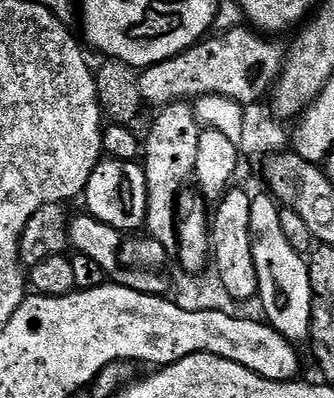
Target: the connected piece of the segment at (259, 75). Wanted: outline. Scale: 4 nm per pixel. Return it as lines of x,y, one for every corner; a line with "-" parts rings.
243,27
232,28
221,36
209,35
174,58
143,69
138,82
141,101
145,105
153,104
156,110
208,95
220,95
243,106
261,103
275,88
276,80
284,70
286,52
272,41
275,39
251,27

